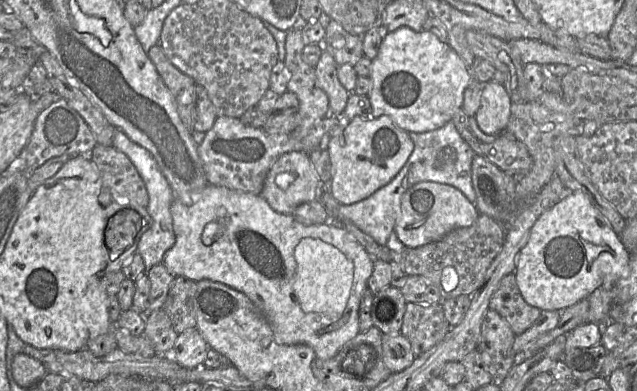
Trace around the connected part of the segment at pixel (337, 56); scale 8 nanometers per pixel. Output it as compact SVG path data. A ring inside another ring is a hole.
M325 19L323 47L339 65L354 66L364 55L362 37L348 33L338 22Z

